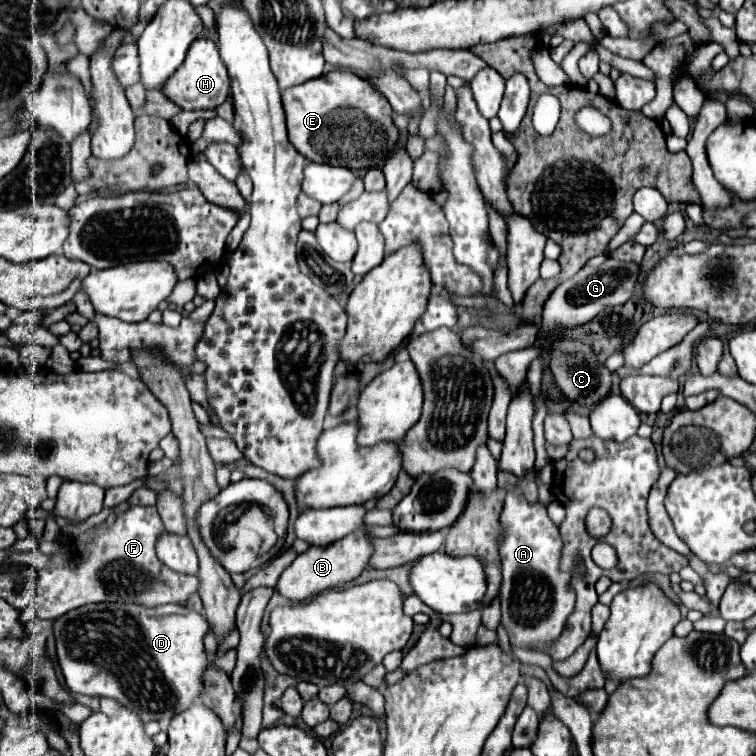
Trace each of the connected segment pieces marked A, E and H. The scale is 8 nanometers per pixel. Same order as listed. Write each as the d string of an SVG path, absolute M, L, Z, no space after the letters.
M506 486L508 496L504 500L502 510L502 526L504 526L504 538L500 544L500 558L502 558L502 588L500 588L500 600L502 600L502 624L510 636L510 642L516 646L536 646L546 648L550 640L556 640L566 624L566 618L574 610L574 592L568 588L570 576L562 574L558 570L562 540L558 526L548 518L546 508L536 502L528 504L522 490L518 486Z
M332 70L324 76L308 80L306 84L288 88L282 92L282 106L286 112L288 136L294 148L306 156L310 162L330 164L330 166L346 166L354 172L366 172L370 168L382 168L384 160L398 146L398 128L392 124L392 108L388 100L384 100L370 82L362 80L350 70Z
M198 38L190 46L190 52L186 52L182 68L178 68L178 72L174 72L174 76L170 76L170 80L166 82L166 88L160 90L182 110L208 110L220 106L230 92L230 78L224 68L224 62L220 60L216 44L208 38Z

